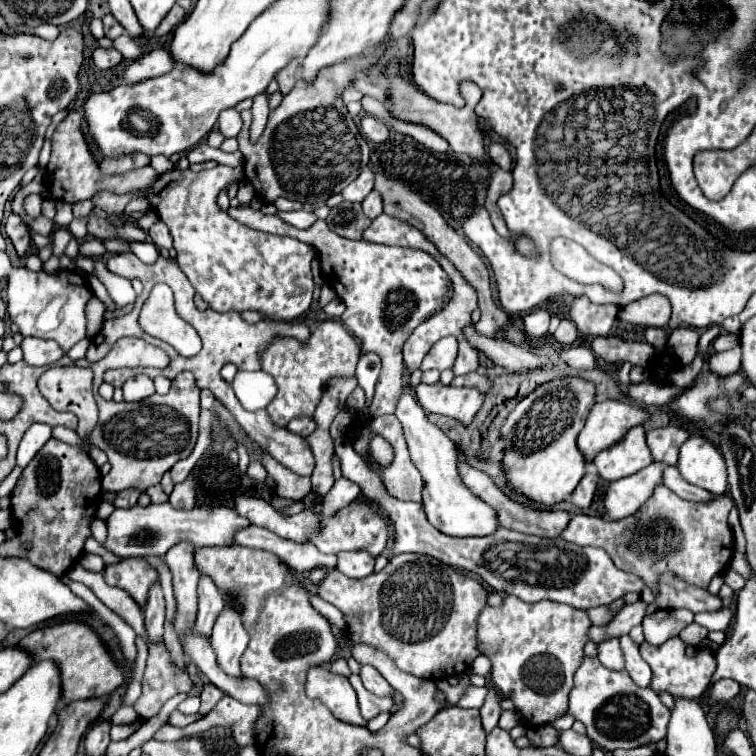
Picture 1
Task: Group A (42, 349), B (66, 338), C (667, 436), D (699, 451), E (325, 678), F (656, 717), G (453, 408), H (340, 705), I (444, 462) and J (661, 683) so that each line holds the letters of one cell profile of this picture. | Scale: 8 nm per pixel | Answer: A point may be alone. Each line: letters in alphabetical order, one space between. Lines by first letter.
A
B
C
D
E H
F
G
I
J

